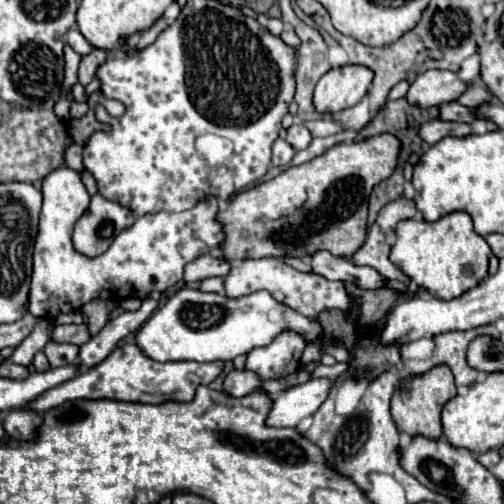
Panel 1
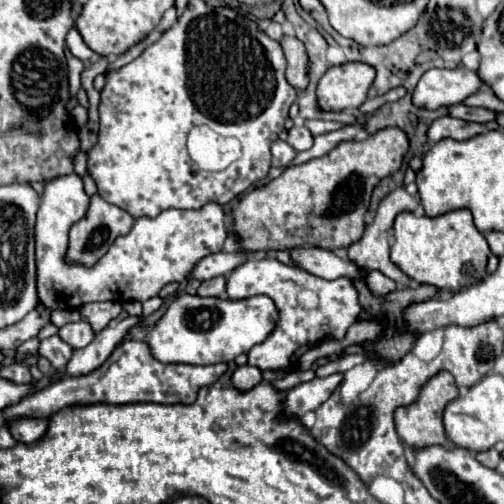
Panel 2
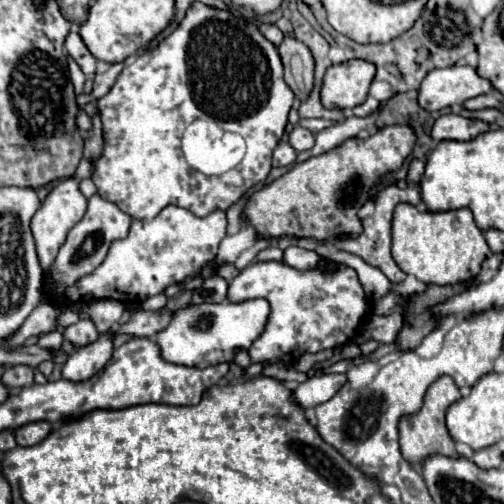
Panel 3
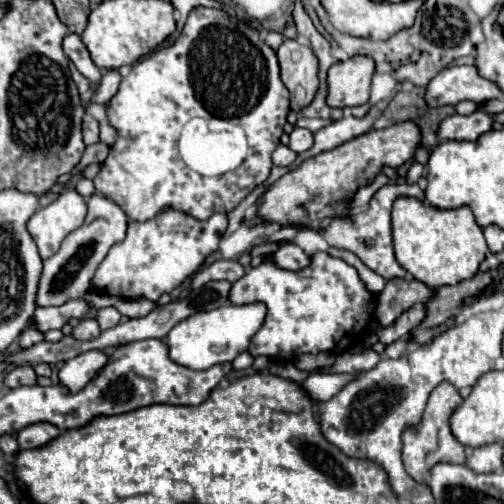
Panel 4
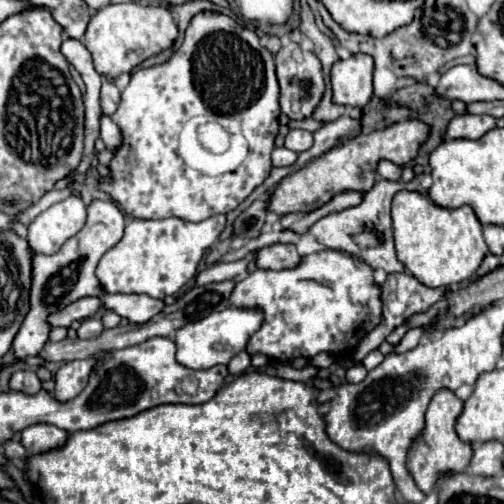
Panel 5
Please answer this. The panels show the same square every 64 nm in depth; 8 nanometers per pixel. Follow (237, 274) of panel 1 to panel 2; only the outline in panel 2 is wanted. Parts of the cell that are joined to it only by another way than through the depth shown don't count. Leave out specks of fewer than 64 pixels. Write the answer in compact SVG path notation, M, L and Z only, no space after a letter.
M276 258L246 260L230 274L226 282L226 294L230 300L266 294L274 300L280 312L280 322L276 322L270 336L248 352L248 364L258 366L260 370L288 370L288 366L294 366L296 360L316 344L326 340L342 340L346 330L358 320L362 306L352 278L338 278L332 282L322 280L322 290L318 292L320 296L300 296L302 290L306 290L308 280L312 280L308 272L296 266L286 266Z

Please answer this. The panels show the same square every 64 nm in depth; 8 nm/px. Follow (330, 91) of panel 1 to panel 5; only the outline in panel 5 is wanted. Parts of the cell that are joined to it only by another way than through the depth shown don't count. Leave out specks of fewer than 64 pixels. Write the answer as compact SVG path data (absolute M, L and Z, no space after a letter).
M352 54L348 60L338 60L332 66L334 102L344 106L366 106L372 98L374 60L368 54Z

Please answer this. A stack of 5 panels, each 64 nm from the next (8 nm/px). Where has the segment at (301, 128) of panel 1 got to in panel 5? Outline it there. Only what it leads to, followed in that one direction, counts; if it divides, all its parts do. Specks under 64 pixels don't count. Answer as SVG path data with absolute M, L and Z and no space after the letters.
M290 130L284 138L284 146L294 152L304 152L312 146L312 132L308 130Z

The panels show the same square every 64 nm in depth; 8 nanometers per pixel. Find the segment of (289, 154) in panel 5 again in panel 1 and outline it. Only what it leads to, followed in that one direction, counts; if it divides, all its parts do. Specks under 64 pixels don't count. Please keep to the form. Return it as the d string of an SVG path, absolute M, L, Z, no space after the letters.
M278 138L272 146L272 166L288 166L294 158L296 150L282 138Z

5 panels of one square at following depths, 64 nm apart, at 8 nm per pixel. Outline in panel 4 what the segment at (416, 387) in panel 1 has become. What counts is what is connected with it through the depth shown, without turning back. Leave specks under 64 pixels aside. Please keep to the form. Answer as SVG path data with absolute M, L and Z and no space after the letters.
M438 384L426 404L422 422L416 428L408 428L404 432L404 448L402 448L402 458L404 458L404 468L406 472L420 484L428 482L428 474L434 464L446 462L446 464L464 464L466 462L466 452L464 446L456 440L456 436L450 430L450 416L454 410L462 404L462 398L452 384Z

